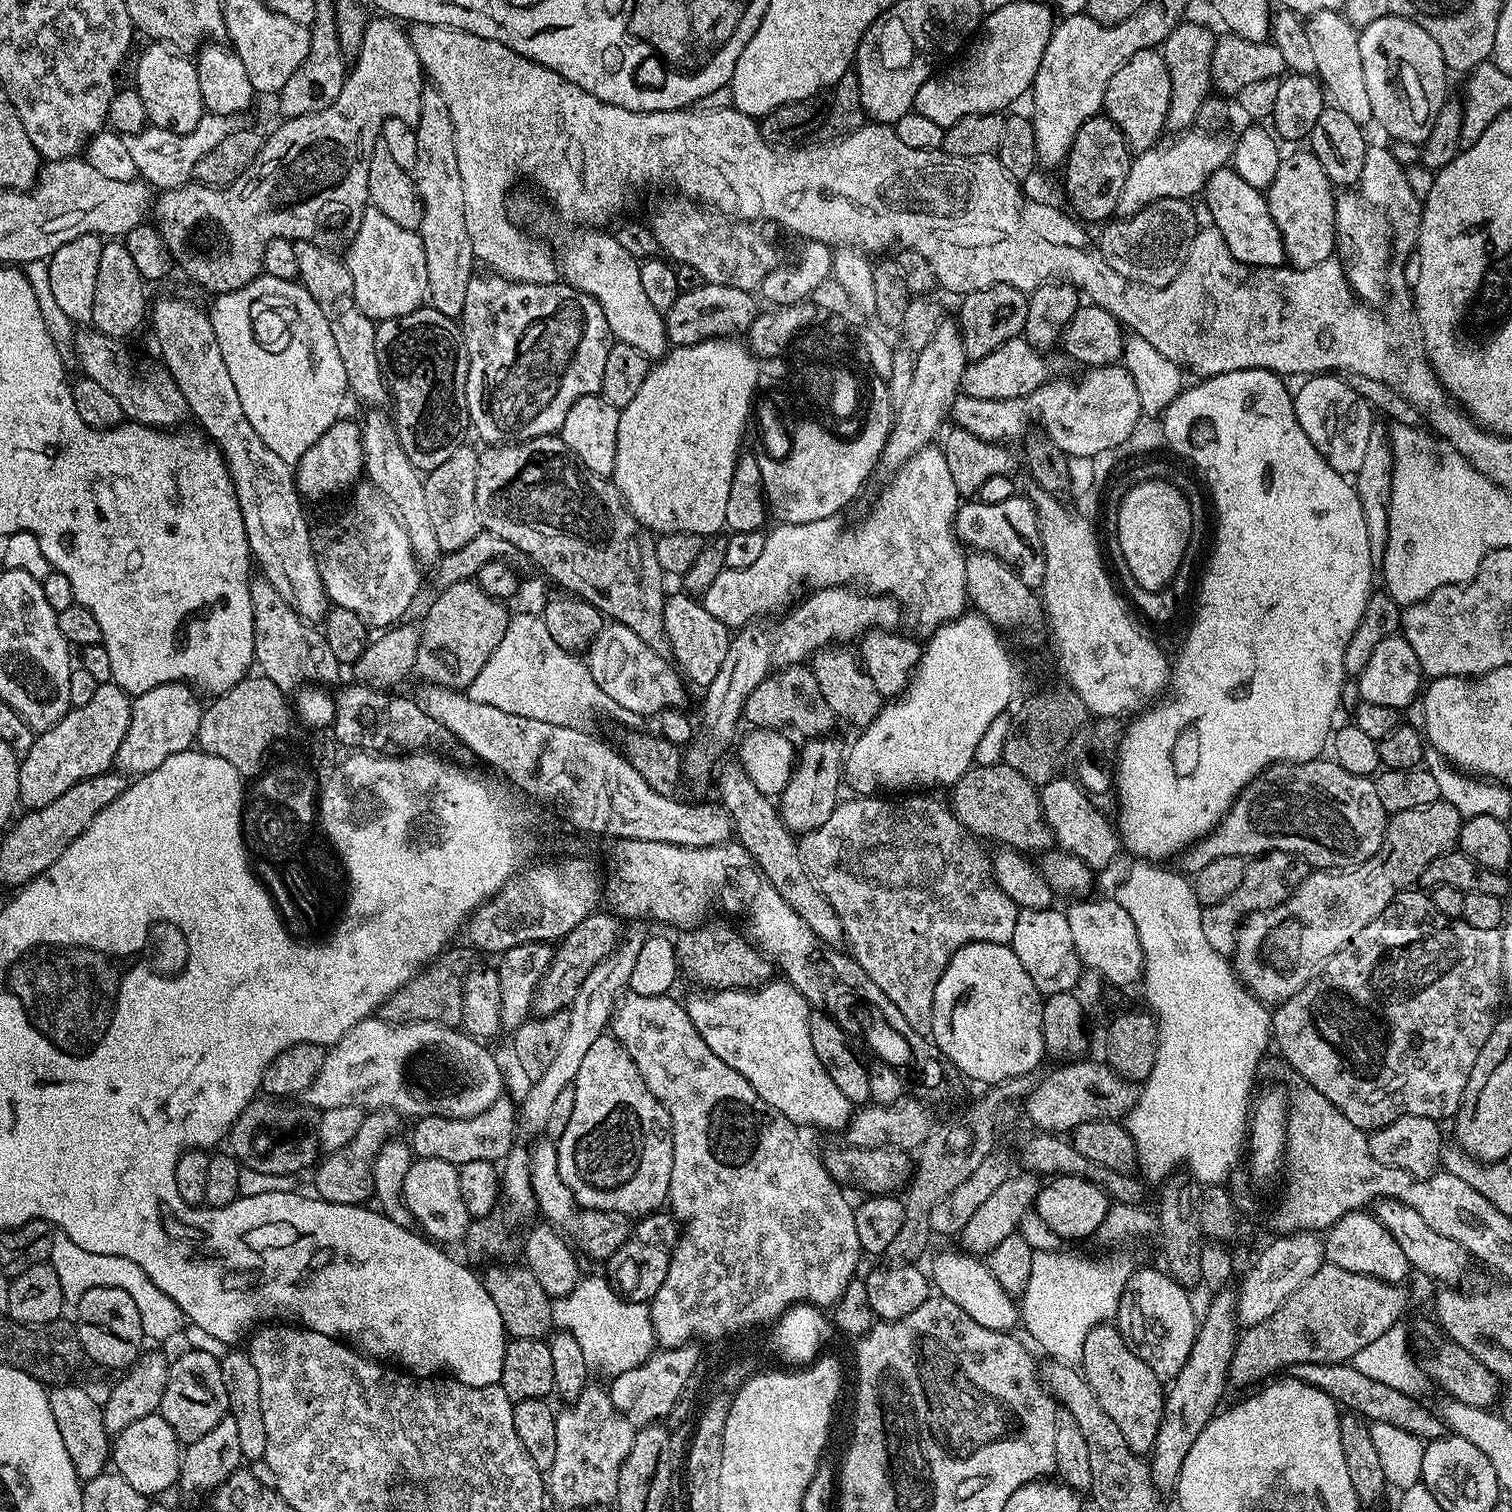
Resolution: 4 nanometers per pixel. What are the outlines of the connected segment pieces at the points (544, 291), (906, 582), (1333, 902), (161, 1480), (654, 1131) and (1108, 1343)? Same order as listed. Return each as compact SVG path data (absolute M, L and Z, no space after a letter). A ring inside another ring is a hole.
M474 274L466 286L462 321L468 351L466 402L471 427L488 446L557 435L566 413L578 398L595 396L602 386L602 370L614 337L602 306L584 292L563 282L517 284L504 276Z
M929 446L918 450L903 466L895 469L893 476L896 477L881 490L880 497L876 500L876 509L874 509L857 528L848 528L843 532L843 530L840 529L840 522L842 522L840 516L822 518L818 522L806 522L805 524L777 523L775 525L776 529L774 529L773 532L769 531L766 535L766 546L762 550L761 556L750 566L746 566L746 570L725 568L722 574L718 574L718 578L714 578L714 582L710 585L710 590L702 593L702 603L705 610L707 610L709 614L714 614L714 618L718 618L718 622L722 622L729 630L739 630L751 625L753 621L755 621L752 620L755 616L760 616L763 612L772 612L775 608L782 607L783 604L791 598L792 588L800 588L803 584L809 584L809 589L812 590L818 588L839 588L841 586L859 586L861 589L867 590L872 594L887 594L900 603L903 623L905 625L908 623L909 626L913 628L911 631L915 633L917 637L921 636L920 638L931 636L941 624L948 624L950 621L957 620L960 616L965 615L966 609L969 607L968 591L966 590L966 566L964 565L965 553L962 551L954 531L956 509L960 507L962 497L960 493L956 491L954 478L950 478L950 470L946 466L943 447Z
M1444 799L1430 802L1430 806L1402 810L1389 819L1382 846L1366 862L1356 868L1309 871L1303 882L1282 903L1275 904L1267 911L1247 913L1236 934L1236 951L1230 957L1230 963L1240 977L1241 984L1269 1006L1289 1000L1302 986L1312 981L1313 976L1335 952L1348 947L1361 930L1370 926L1370 922L1374 922L1374 918L1378 918L1382 910L1386 910L1388 900L1384 898L1391 898L1411 889L1419 881L1426 866L1434 862L1434 858L1457 847L1461 823L1458 810Z
M158 1414L138 1418L126 1430L115 1433L110 1444L110 1464L115 1471L120 1473L134 1490L138 1490L144 1496L156 1498L159 1492L167 1488L176 1488L180 1479L180 1457L182 1445L180 1439L174 1434L170 1422Z
M600 1036L598 1042L593 1042L589 1052L582 1057L575 1086L570 1122L555 1145L558 1174L571 1190L577 1205L584 1210L593 1208L599 1212L616 1212L629 1218L643 1218L661 1211L668 1199L670 1170L674 1162L672 1119L661 1100L650 1094L650 1086L642 1082L642 1074L638 1074L634 1058L626 1054L615 1036Z
M1115 1323L1094 1326L1086 1336L1082 1375L1094 1390L1098 1406L1102 1406L1102 1410L1118 1425L1118 1430L1122 1430L1122 1438L1126 1438L1130 1450L1138 1454L1151 1453L1162 1422L1166 1388L1160 1376L1150 1370L1148 1363L1125 1340Z

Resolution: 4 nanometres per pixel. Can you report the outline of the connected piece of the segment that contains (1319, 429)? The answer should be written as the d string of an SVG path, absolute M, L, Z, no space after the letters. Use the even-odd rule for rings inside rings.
M1312 374L1301 384L1304 385L1294 392L1294 414L1298 418L1298 426L1306 430L1306 438L1314 442L1318 454L1322 454L1334 470L1351 477L1364 461L1364 451L1374 423L1374 409L1361 396L1354 394L1347 379L1339 375Z

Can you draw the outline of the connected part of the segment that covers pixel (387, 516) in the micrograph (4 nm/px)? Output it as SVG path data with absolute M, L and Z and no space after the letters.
M357 483L348 498L348 505L333 520L312 528L312 549L318 562L318 574L322 574L322 586L335 607L354 610L369 629L387 630L401 623L407 617L404 615L408 607L415 602L420 592L421 565L412 553L410 538L406 538L406 530L396 517L392 503L374 485Z

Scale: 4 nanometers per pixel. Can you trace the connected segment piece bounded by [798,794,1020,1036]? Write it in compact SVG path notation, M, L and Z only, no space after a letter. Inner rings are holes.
M876 794L870 796L857 795L852 798L856 800L841 799L830 818L816 830L810 830L801 835L798 843L804 870L815 880L817 888L828 899L830 906L834 906L834 914L838 914L838 918L842 922L844 940L846 944L852 947L850 952L858 962L858 966L862 966L862 970L866 970L870 982L877 984L878 990L882 990L882 994L886 994L886 998L890 998L890 1002L894 1002L894 1006L898 1006L898 1010L902 1010L902 1018L906 1018L906 1022L910 1022L910 1026L914 1026L914 1030L918 1030L918 1034L928 1036L932 1031L934 990L938 986L938 978L942 978L950 958L954 958L954 954L958 950L962 950L962 946L974 942L1011 944L1020 909L1017 908L1014 901L1006 898L1006 894L998 887L972 888L972 876L991 877L992 862L989 853L986 854L980 849L981 841L965 831L963 825L952 812L951 807L945 801L943 804L942 801L935 800L932 796L920 795L924 794L909 795L912 797L909 800L902 801L901 804L895 804L892 801L895 799L881 798Z

